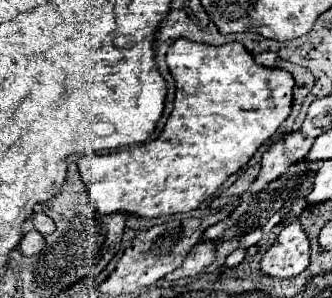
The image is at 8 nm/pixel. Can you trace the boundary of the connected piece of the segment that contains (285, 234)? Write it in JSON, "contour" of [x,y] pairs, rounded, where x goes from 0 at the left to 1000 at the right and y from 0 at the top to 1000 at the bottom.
{"contour":[[[873,661],[873,674],[880,688],[867,695],[867,715],[855,715],[849,742],[837,748],[843,789],[783,869],[783,909],[831,936],[892,930],[934,883],[928,795],[904,755],[904,715],[928,674],[916,661]]]}

